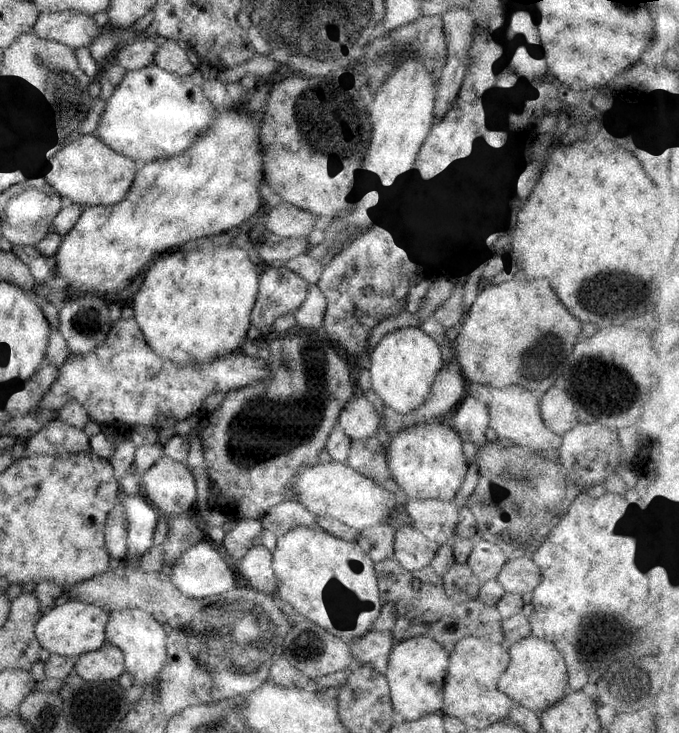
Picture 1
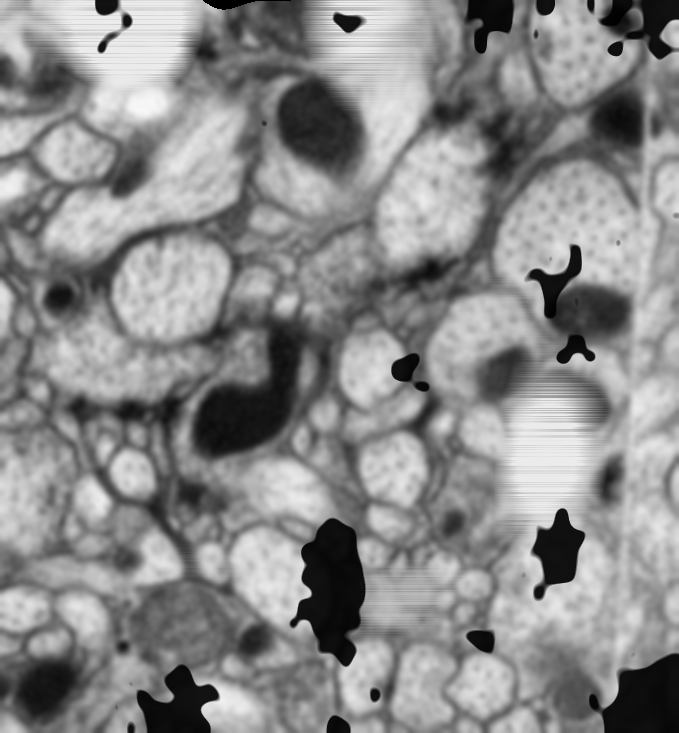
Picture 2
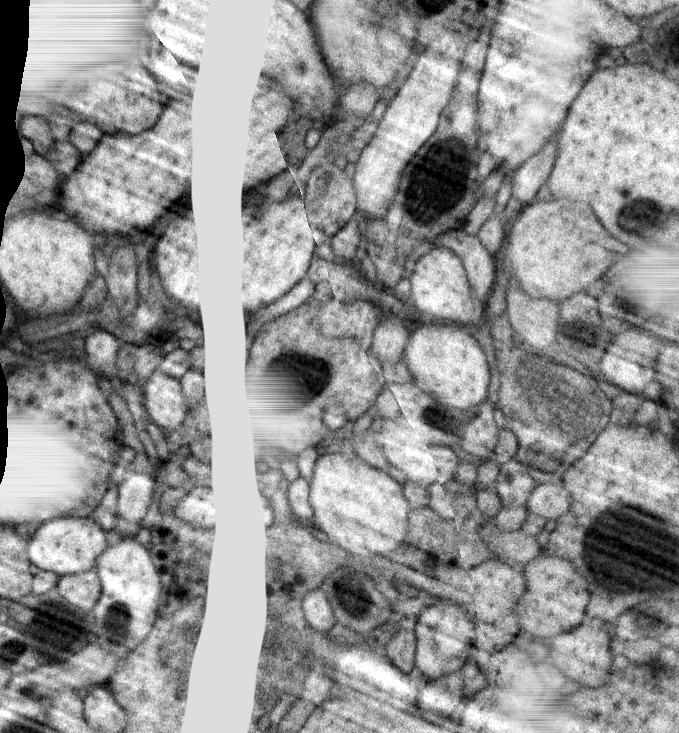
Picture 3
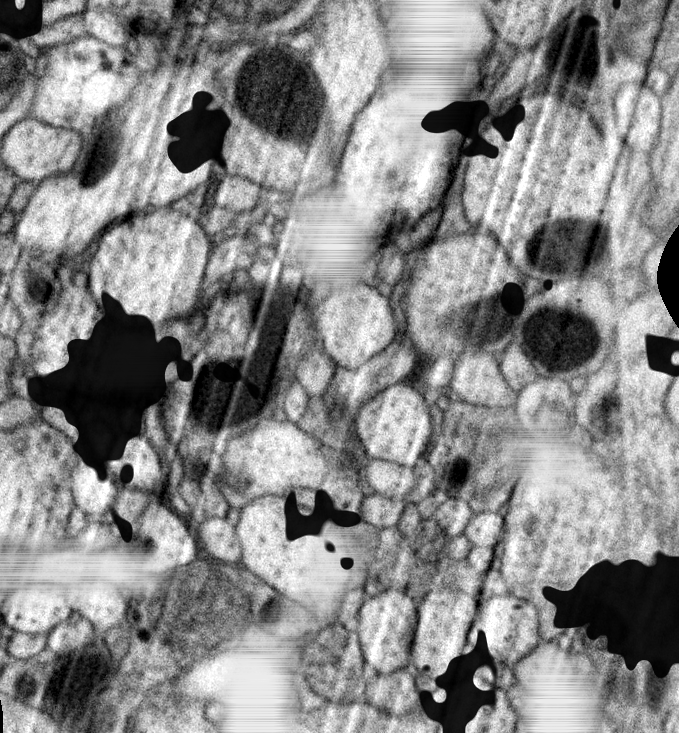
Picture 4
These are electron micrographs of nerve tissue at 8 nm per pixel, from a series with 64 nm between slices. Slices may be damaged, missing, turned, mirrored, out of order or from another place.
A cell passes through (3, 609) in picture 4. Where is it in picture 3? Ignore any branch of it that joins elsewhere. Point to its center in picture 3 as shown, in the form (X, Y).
(67, 547)

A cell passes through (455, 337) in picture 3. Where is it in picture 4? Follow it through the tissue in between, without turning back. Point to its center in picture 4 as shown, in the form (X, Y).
(396, 426)

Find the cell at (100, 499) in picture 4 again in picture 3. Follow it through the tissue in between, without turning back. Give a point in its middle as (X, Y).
(135, 494)

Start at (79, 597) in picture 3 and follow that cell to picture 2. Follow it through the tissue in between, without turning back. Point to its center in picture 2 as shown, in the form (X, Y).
(56, 641)

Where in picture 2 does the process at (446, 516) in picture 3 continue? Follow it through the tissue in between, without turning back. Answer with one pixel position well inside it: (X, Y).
(369, 552)

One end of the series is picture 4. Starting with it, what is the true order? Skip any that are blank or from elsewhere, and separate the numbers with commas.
4, 2, 1, 3

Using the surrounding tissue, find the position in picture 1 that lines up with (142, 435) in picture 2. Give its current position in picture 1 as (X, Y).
(178, 447)

